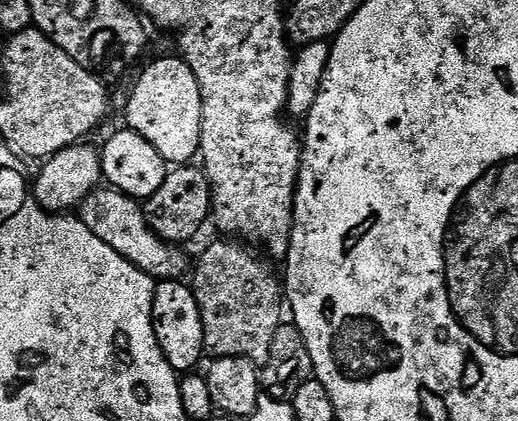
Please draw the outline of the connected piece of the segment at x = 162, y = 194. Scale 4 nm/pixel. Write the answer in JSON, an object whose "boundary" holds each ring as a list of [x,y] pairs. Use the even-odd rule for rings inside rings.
{"boundary":[[[176,166],[171,169],[158,189],[143,205],[144,216],[148,220],[148,227],[159,240],[165,243],[184,246],[187,240],[192,240],[209,223],[212,216],[212,184],[207,178],[203,167]]]}

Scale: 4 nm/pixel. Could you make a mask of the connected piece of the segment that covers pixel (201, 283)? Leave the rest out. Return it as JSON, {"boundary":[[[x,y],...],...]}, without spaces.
{"boundary":[[[220,238],[217,244],[210,245],[200,256],[194,291],[202,314],[207,355],[212,358],[246,358],[257,366],[263,366],[270,358],[274,334],[280,329],[280,315],[286,312],[286,292],[272,273],[273,265],[263,255],[255,256],[251,251],[255,252],[247,243],[232,238]]]}

